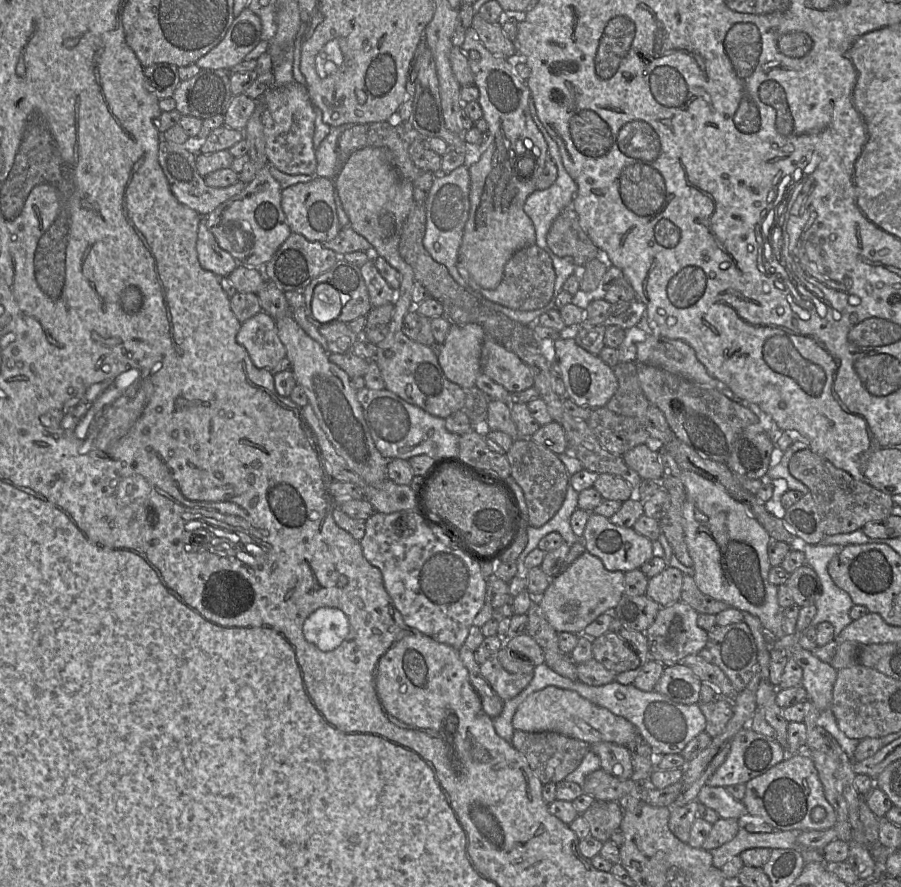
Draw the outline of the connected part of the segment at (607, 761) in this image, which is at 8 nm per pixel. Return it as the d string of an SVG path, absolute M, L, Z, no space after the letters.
M599 742L591 745L591 750L599 756L602 770L620 779L632 778L633 766L627 746Z

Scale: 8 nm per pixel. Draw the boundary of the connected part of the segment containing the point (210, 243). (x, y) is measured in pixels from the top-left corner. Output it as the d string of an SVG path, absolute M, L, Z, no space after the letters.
M201 215L197 254L200 265L219 277L228 276L240 263L227 251L223 250L206 225L206 216Z

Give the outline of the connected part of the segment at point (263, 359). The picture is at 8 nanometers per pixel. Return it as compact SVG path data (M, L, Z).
M263 310L241 323L236 341L247 350L257 368L271 370L286 358L285 346L277 333L276 320Z

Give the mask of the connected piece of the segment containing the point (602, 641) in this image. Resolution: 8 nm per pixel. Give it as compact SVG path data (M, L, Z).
M608 632L593 639L592 653L594 660L616 674L641 667L637 653L617 632Z

